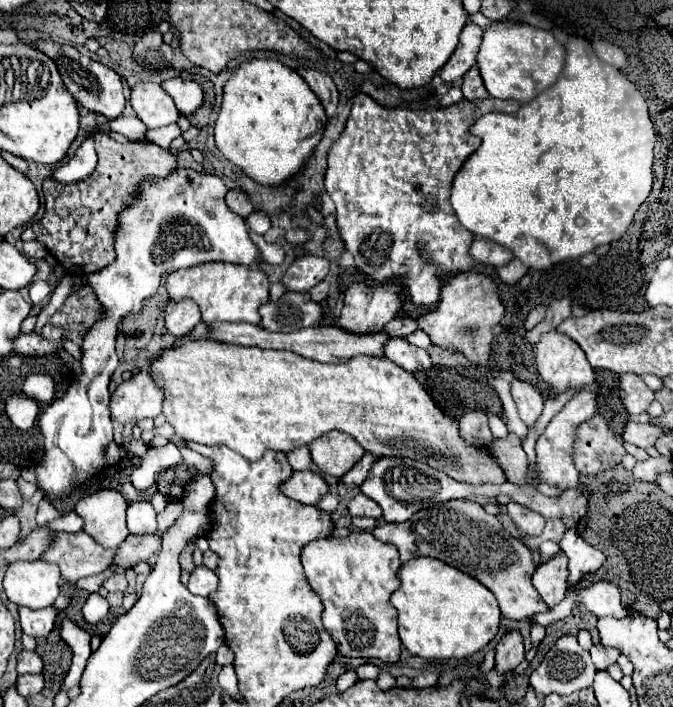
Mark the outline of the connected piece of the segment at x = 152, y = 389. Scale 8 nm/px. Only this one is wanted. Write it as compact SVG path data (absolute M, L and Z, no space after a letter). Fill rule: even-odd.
M152 361L134 373L128 381L124 381L110 399L110 413L112 419L120 423L142 421L146 417L156 417L162 411L164 391L156 385L152 377Z

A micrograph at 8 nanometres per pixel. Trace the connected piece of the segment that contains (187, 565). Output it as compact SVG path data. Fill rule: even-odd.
M188 545L186 549L184 549L184 553L180 553L180 567L184 569L184 571L188 571L188 573L192 573L194 571L194 561L192 561L192 551L194 551L194 545Z

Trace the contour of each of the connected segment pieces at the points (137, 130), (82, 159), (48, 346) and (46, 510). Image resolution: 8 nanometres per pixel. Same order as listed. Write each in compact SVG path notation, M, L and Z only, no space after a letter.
M120 116L110 121L105 129L96 127L96 131L107 132L108 130L120 133L130 140L143 140L148 129L137 117Z
M88 137L78 151L74 153L74 157L68 161L68 165L58 167L52 177L56 177L56 181L64 181L64 183L74 183L80 181L84 177L88 177L88 173L92 173L92 169L96 167L96 151L94 151L94 139Z
M36 333L20 335L16 339L16 353L22 353L22 355L48 355L48 353L56 353L62 349L64 349L62 341L52 343L52 341L44 339L42 335L36 335Z
M42 501L40 503L40 511L38 511L38 517L36 517L36 521L38 521L38 525L46 525L48 521L54 521L54 519L58 519L62 513L56 509L56 507L52 507L50 503L46 503L46 501Z

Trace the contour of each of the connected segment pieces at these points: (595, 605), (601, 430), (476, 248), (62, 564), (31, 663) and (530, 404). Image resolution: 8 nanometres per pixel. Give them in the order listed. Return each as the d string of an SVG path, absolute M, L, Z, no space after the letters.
M606 581L594 583L588 589L576 589L576 585L568 587L568 597L554 609L548 609L546 613L534 613L530 617L530 623L534 625L550 625L558 619L564 619L570 615L574 605L586 605L592 613L596 613L598 617L614 617L614 619L624 619L626 615L630 615L630 611L626 607L620 605L620 591L616 587L612 587Z
M594 415L576 429L574 463L582 475L598 475L616 467L626 455L624 443L610 431L600 415Z
M476 239L470 247L470 255L482 263L482 265L492 265L492 267L502 267L512 261L512 251L506 249L500 243L494 243L490 239Z
M58 533L52 547L42 555L60 567L62 577L76 583L82 577L98 575L116 559L116 549L104 549L88 533Z
M22 651L18 655L18 673L40 673L42 671L42 659L36 651Z
M522 379L510 381L510 393L512 393L512 399L516 401L522 421L528 427L532 427L542 413L542 405L544 405L542 393L534 385L530 385L528 381L522 381Z

